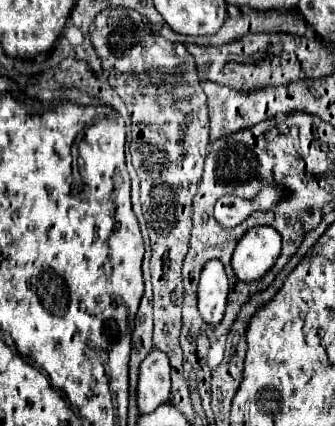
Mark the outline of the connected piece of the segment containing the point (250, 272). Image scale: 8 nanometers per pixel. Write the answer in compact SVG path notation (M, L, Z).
M256 226L248 230L232 256L232 268L242 282L260 280L278 260L282 238L272 226Z

